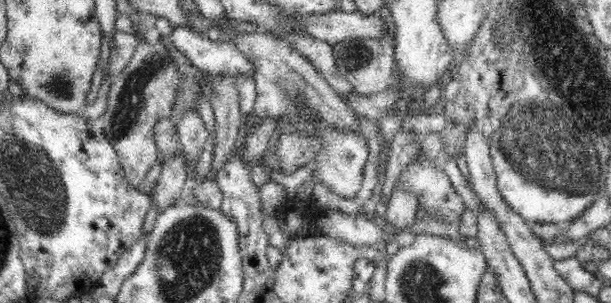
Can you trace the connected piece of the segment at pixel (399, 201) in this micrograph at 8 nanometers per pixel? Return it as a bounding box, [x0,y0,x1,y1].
[386,189,419,232]

